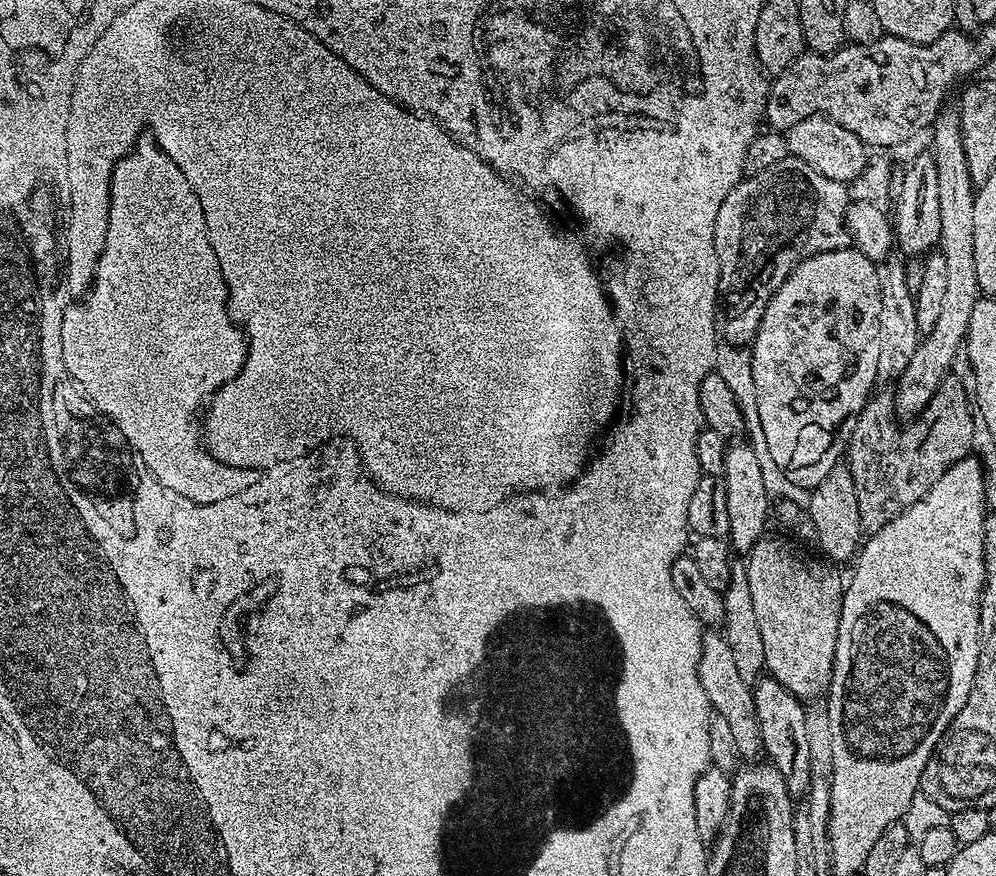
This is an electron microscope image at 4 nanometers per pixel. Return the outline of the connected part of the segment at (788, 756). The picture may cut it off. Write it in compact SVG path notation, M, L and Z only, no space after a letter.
M763 678L753 687L753 708L759 724L761 749L768 754L767 759L773 763L787 782L789 795L798 798L809 791L804 784L804 764L809 762L808 740L806 738L806 708L800 698L786 690L774 678Z

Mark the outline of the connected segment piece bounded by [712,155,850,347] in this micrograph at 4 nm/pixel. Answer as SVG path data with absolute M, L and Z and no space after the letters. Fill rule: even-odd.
M788 155L758 175L745 177L724 196L713 213L712 236L720 270L720 286L730 292L726 296L728 319L722 326L723 339L729 345L745 347L751 343L768 301L802 259L847 247L845 219L850 203L847 190L845 183L826 178L798 157ZM794 238L791 252L779 252Z

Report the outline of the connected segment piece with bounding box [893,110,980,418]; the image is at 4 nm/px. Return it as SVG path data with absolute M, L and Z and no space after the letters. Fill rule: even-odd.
M952 110L947 116L947 111L940 111L932 123L934 130L934 152L932 152L933 165L936 170L935 176L935 197L940 208L940 240L939 251L946 258L947 267L947 285L943 294L943 302L939 308L939 319L927 336L919 343L916 353L912 356L906 370L897 379L896 392L893 395L893 409L896 414L902 418L914 418L918 416L929 404L930 398L937 392L937 388L943 383L944 377L949 375L950 366L953 364L958 350L962 348L963 342L967 337L970 315L973 314L973 308L979 299L979 277L977 264L974 262L974 206L976 205L974 193L974 180L969 174L968 162L965 158L964 138L961 134L961 116L959 111ZM949 132L952 135L952 148L948 148L948 140L944 135Z

